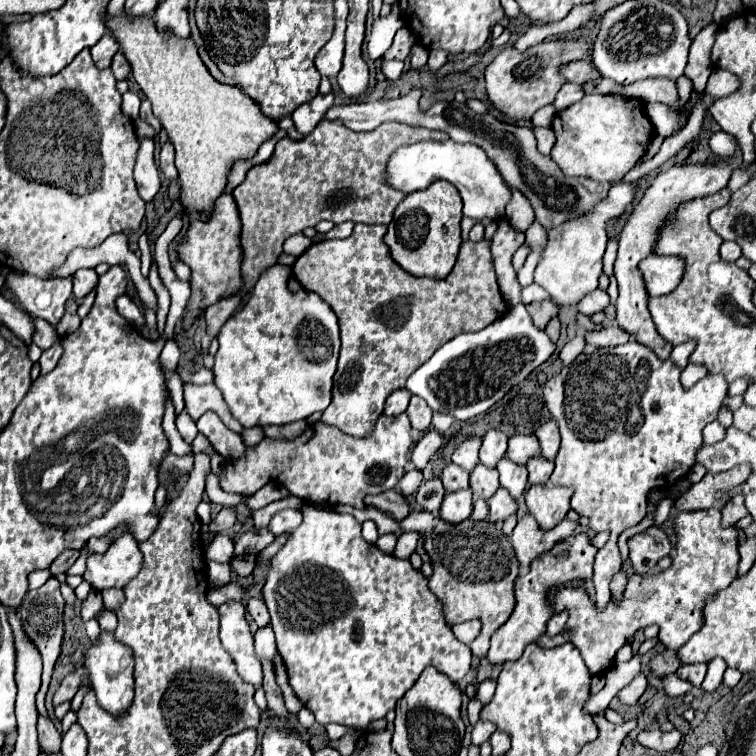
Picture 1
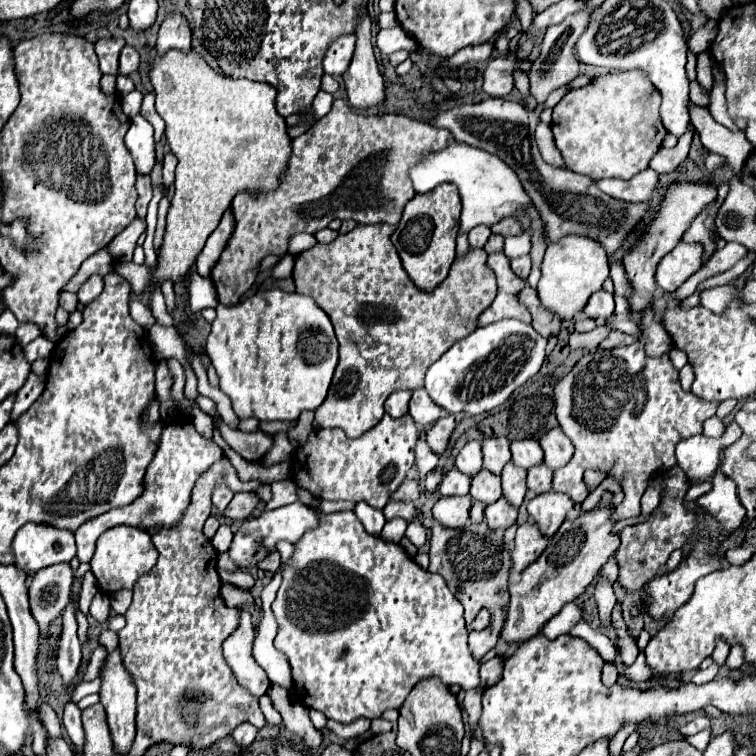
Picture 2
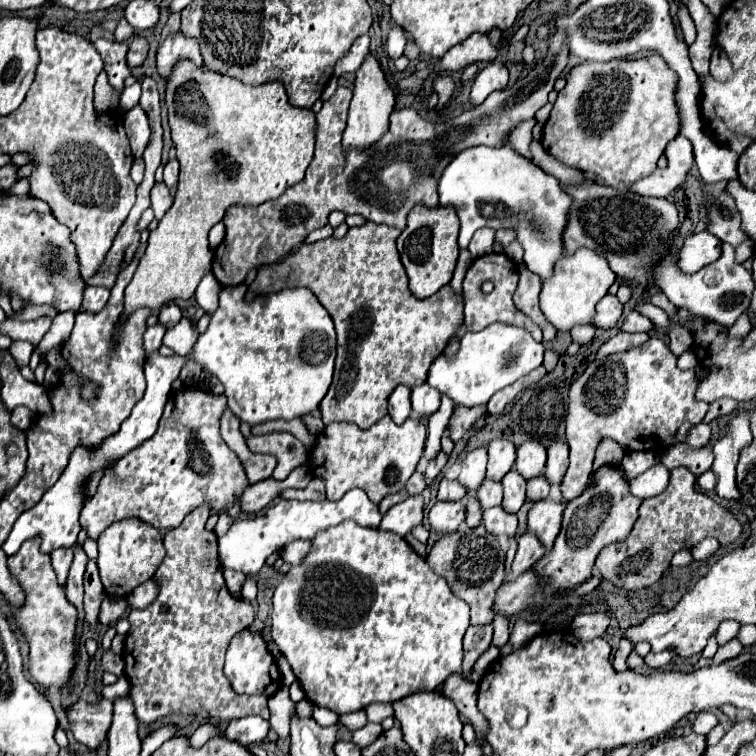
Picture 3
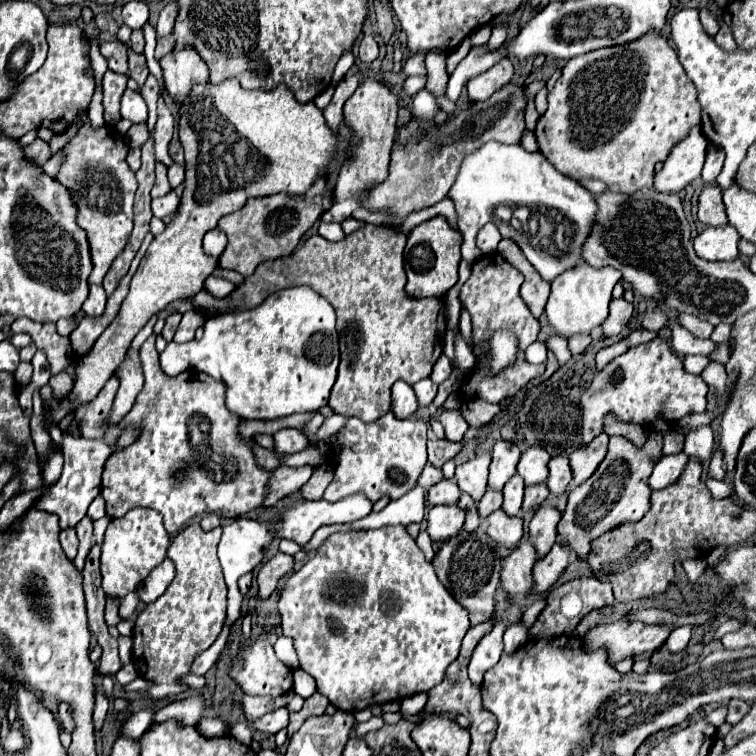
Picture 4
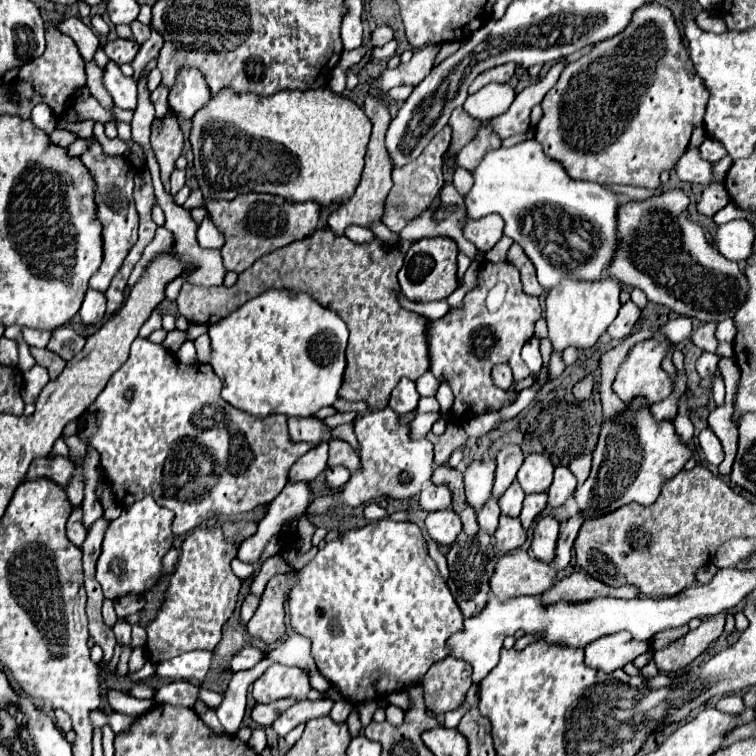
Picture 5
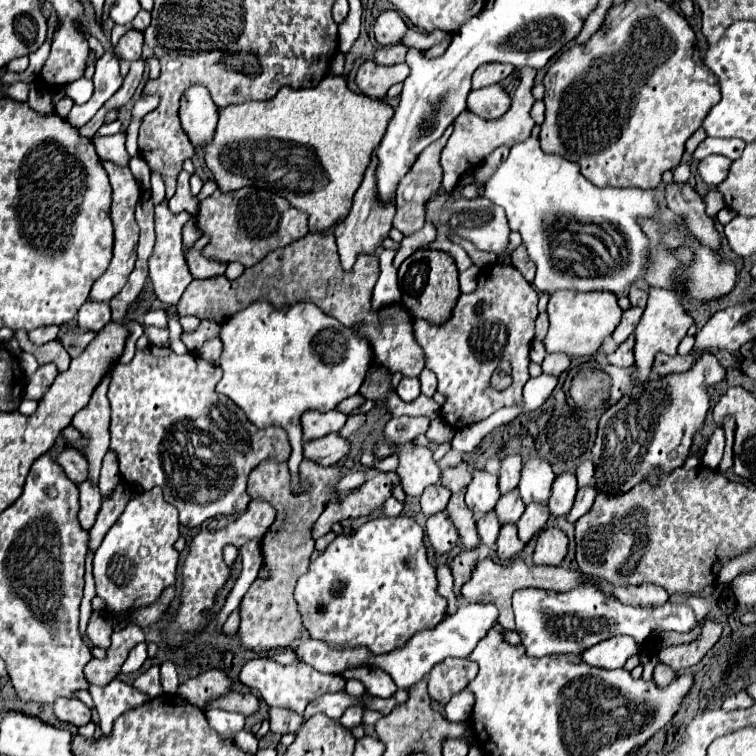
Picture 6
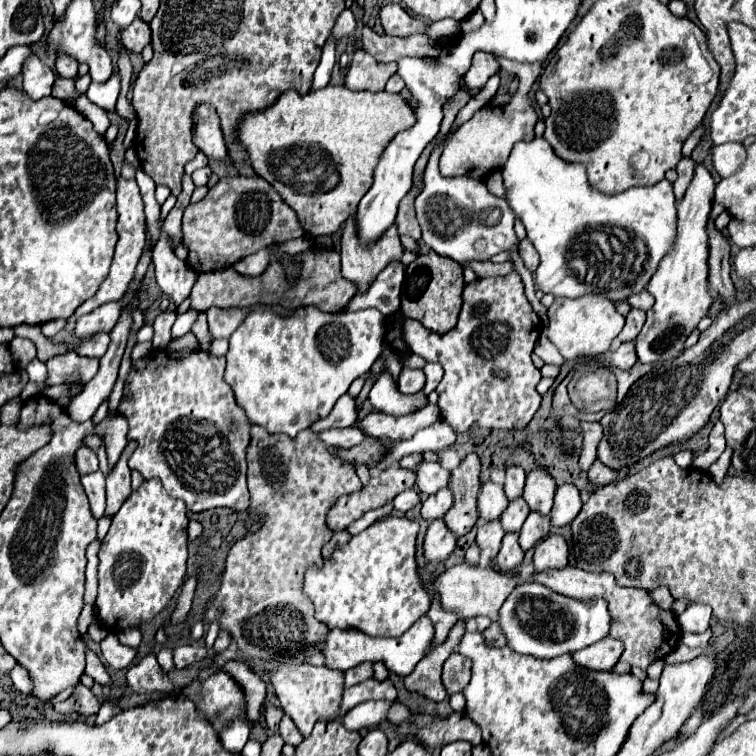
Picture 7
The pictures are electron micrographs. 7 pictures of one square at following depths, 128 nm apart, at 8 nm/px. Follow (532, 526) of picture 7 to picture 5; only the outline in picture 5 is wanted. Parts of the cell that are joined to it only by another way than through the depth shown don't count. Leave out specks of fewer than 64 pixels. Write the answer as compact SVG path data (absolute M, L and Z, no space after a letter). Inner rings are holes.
M542 492L542 494L532 494L532 496L526 496L524 500L524 508L520 512L520 522L522 522L522 528L528 530L532 526L532 522L536 520L536 516L540 516L544 510L546 510L546 504L548 504L548 496Z

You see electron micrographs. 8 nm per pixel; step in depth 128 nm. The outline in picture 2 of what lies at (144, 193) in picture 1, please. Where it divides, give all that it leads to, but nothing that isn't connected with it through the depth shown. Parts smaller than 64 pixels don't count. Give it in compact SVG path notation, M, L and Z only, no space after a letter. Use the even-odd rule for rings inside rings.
M140 114L132 118L126 132L126 146L134 158L138 174L150 174L154 166L154 128Z

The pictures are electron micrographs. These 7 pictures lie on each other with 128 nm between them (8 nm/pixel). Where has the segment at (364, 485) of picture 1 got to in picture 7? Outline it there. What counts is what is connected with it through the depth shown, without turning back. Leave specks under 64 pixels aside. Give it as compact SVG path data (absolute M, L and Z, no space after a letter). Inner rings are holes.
M422 462L418 466L416 488L422 494L436 494L448 484L450 484L450 470L446 470L440 462Z

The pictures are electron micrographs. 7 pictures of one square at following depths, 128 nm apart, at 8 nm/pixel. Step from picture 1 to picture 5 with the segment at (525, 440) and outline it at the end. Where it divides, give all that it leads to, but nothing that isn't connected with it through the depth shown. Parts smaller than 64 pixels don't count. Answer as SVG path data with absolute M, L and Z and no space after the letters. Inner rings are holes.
M528 454L518 470L518 482L526 494L546 492L552 484L554 466L542 454Z

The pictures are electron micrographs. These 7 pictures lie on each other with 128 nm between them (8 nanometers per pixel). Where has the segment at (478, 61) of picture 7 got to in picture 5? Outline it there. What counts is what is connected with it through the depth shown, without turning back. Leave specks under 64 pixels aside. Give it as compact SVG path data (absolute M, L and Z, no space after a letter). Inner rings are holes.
M504 64L504 66L498 66L498 68L490 68L490 70L486 70L484 74L476 76L476 80L472 82L472 86L470 86L470 94L478 92L482 86L486 86L486 84L490 84L490 82L500 82L500 84L508 82L510 76L514 74L514 68L516 68L514 64Z

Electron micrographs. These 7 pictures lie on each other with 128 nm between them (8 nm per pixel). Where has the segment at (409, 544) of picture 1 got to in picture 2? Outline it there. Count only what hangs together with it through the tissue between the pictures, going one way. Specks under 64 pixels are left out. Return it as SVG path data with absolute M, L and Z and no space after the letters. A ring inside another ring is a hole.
M416 518L412 522L408 522L408 528L406 528L406 536L408 540L414 544L414 546L422 546L426 542L426 526L420 522L422 518Z

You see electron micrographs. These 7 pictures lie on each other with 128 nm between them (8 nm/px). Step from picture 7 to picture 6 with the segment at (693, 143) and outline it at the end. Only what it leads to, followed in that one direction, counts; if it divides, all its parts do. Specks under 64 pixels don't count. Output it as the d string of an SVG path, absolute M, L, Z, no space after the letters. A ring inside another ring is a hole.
M700 127L694 134L687 140L685 145L685 152L692 155L698 145L707 137L705 130Z

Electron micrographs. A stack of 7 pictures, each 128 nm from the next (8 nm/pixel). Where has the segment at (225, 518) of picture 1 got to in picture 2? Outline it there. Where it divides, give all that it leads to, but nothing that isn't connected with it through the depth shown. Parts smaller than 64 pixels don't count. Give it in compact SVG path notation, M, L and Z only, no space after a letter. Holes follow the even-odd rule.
M238 492L234 494L230 506L226 508L224 516L230 518L230 520L242 520L242 518L248 518L250 512L258 506L260 498L256 492Z

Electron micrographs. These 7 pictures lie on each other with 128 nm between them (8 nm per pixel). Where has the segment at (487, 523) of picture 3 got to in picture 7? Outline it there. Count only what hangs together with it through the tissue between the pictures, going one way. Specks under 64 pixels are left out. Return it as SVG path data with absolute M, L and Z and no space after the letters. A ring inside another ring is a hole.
M506 534L502 540L502 548L496 556L498 568L502 572L512 572L516 570L524 560L524 550L518 544L518 534Z

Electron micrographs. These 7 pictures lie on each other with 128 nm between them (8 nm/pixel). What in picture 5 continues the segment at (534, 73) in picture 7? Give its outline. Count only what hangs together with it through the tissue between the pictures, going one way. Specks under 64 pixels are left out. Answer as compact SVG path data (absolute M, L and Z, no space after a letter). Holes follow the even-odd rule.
M566 60L556 62L556 64L548 70L548 74L546 74L538 84L532 84L532 86L524 88L524 90L514 98L514 102L512 102L512 106L510 106L510 110L508 110L506 114L502 114L502 116L498 116L498 118L494 118L494 120L490 122L492 130L494 130L502 140L508 138L508 136L512 136L512 134L524 134L524 132L528 130L532 106L536 106L536 104L542 102L544 94L554 86L554 82L558 80L558 76L560 76L560 72L564 70L566 64L568 64ZM456 108L456 112L452 112L450 118L450 126L452 126L452 142L450 148L444 156L444 162L450 164L452 160L456 160L458 152L478 134L478 130L482 128L482 124L478 120L474 120L472 116L466 114L464 108Z

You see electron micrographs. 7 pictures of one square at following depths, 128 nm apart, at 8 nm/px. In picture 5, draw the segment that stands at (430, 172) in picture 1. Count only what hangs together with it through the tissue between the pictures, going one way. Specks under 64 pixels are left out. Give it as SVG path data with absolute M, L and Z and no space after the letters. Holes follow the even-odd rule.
M534 138L524 140L512 148L498 148L498 150L488 152L488 156L484 156L480 166L472 174L474 174L474 186L472 186L470 194L464 198L468 216L480 218L480 216L498 212L506 222L504 234L510 236L514 242L518 242L524 248L526 256L536 266L538 282L544 290L552 290L562 278L570 278L570 276L576 280L590 282L608 278L608 274L606 274L608 264L612 262L612 256L616 254L616 248L620 244L616 226L618 226L618 208L622 202L616 192L612 192L610 188L604 188L600 184L570 178L562 164L544 156L540 144ZM546 204L556 204L556 206L562 206L572 216L582 216L582 220L589 222L596 230L597 237L593 240L593 254L574 270L554 266L540 252L536 242L532 242L530 236L522 234L524 216L530 214L534 208L542 208Z

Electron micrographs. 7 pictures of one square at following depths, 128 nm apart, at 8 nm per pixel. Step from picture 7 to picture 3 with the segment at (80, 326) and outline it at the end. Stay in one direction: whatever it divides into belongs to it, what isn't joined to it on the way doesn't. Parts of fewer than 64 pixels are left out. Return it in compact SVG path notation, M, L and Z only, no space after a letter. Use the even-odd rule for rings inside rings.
M88 286L86 292L84 292L82 308L86 312L100 312L106 306L108 296L110 296L110 292L106 288L102 288L102 286Z

